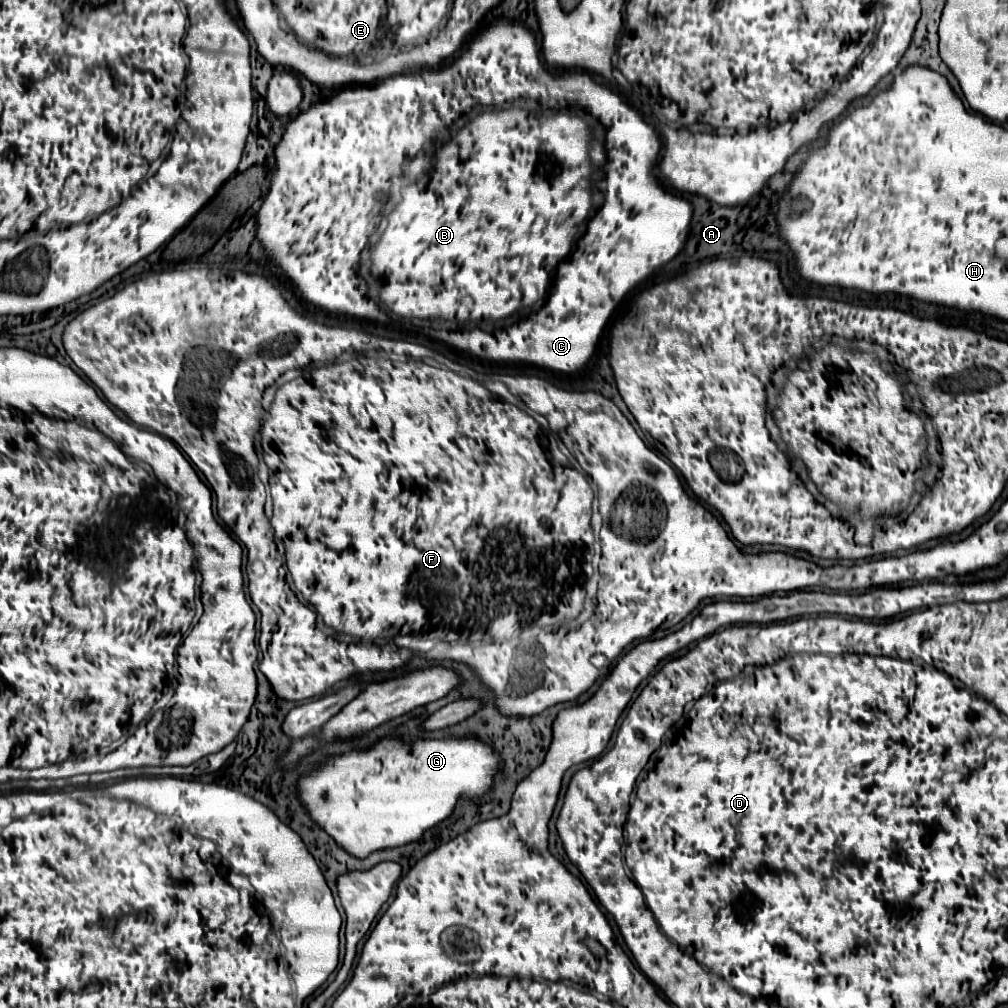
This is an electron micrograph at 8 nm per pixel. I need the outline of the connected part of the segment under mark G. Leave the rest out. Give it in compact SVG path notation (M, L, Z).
M446 737L446 739L420 739L416 745L384 739L366 751L348 751L342 757L332 757L324 767L302 777L298 783L300 799L310 817L350 855L364 859L384 847L398 847L418 841L422 833L444 821L460 795L480 797L494 783L500 761L494 749L474 737Z

